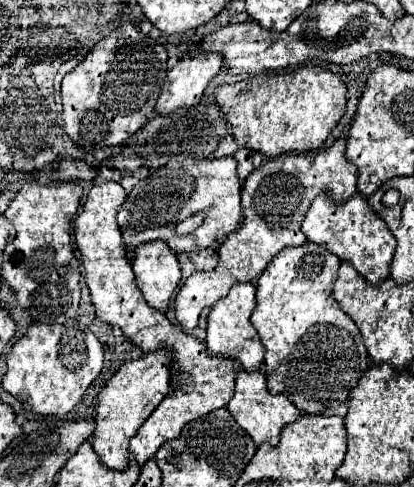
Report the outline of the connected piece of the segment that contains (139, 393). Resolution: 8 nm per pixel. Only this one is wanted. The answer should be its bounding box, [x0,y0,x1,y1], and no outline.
[92,347,174,469]

